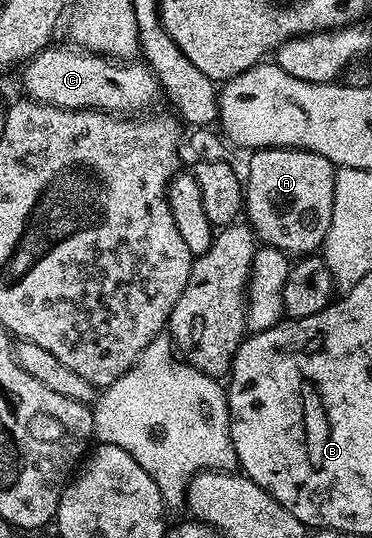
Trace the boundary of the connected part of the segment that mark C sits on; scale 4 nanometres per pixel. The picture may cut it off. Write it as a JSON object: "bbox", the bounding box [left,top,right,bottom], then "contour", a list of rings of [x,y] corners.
{"bbox":[20,45,162,117],"contour":[[[49,45],[44,48],[43,51],[38,52],[33,59],[28,60],[23,64],[22,70],[24,71],[20,75],[20,83],[24,86],[23,94],[29,99],[34,99],[38,103],[45,103],[46,105],[54,105],[55,107],[61,107],[62,109],[70,109],[71,111],[106,111],[109,113],[115,113],[121,117],[132,117],[137,113],[147,112],[156,103],[156,98],[161,98],[162,90],[160,83],[156,79],[155,74],[151,69],[143,62],[140,61],[117,61],[115,59],[109,59],[106,55],[95,55],[93,51],[85,51],[83,49],[77,49],[75,46],[67,45],[68,47],[56,47],[57,45]]]}

